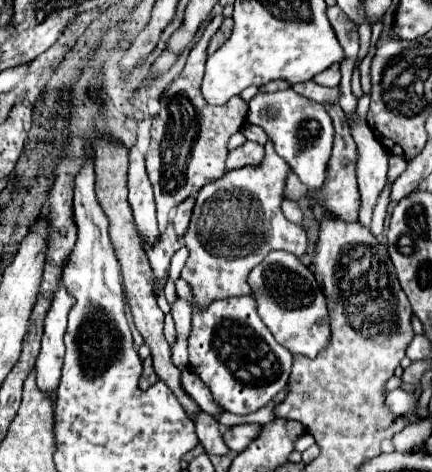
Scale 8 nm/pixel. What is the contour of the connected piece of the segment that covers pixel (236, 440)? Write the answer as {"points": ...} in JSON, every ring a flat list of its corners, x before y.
{"points":[[255,423,235,425,235,427,231,427,231,429,227,429,227,431,223,433,223,439,225,439,225,443,227,443,229,449,241,453,241,451,245,451,245,447,249,447,249,443,257,437,257,431,261,431,261,427,255,425]]}

